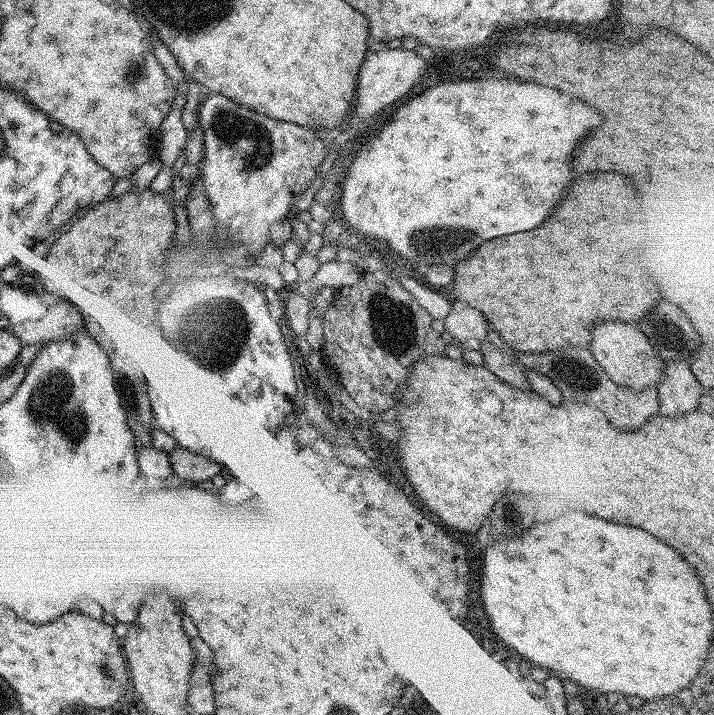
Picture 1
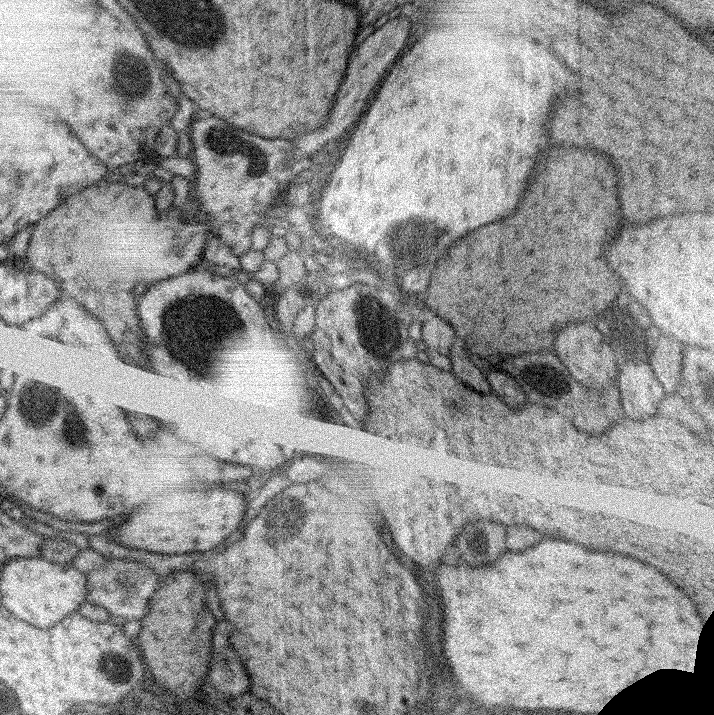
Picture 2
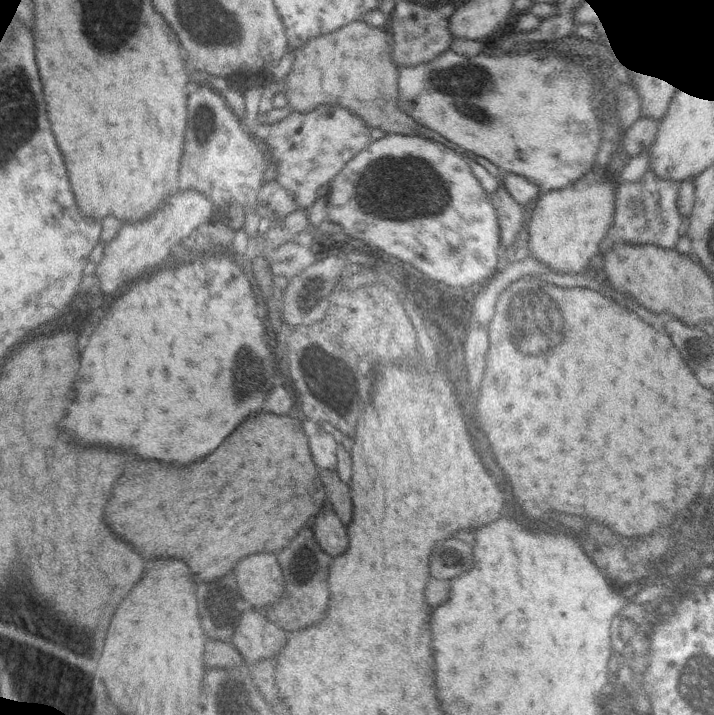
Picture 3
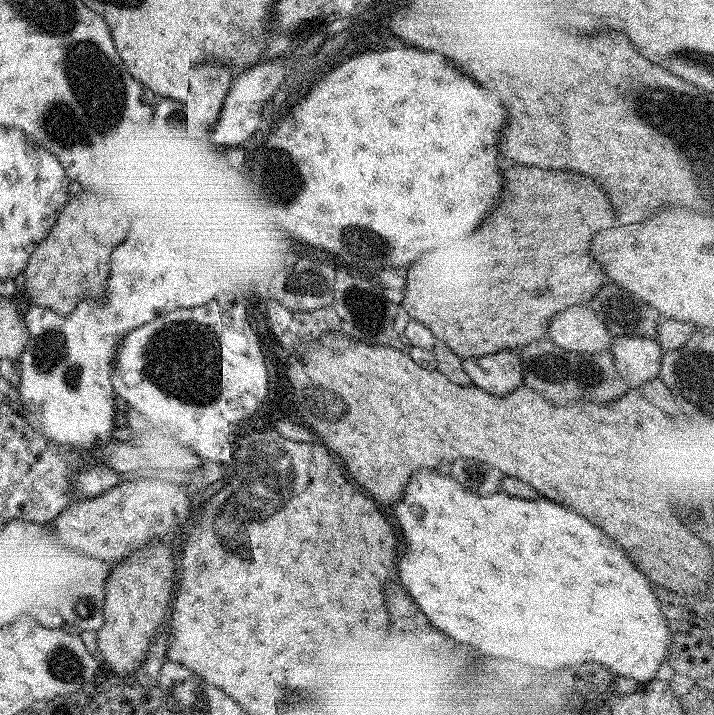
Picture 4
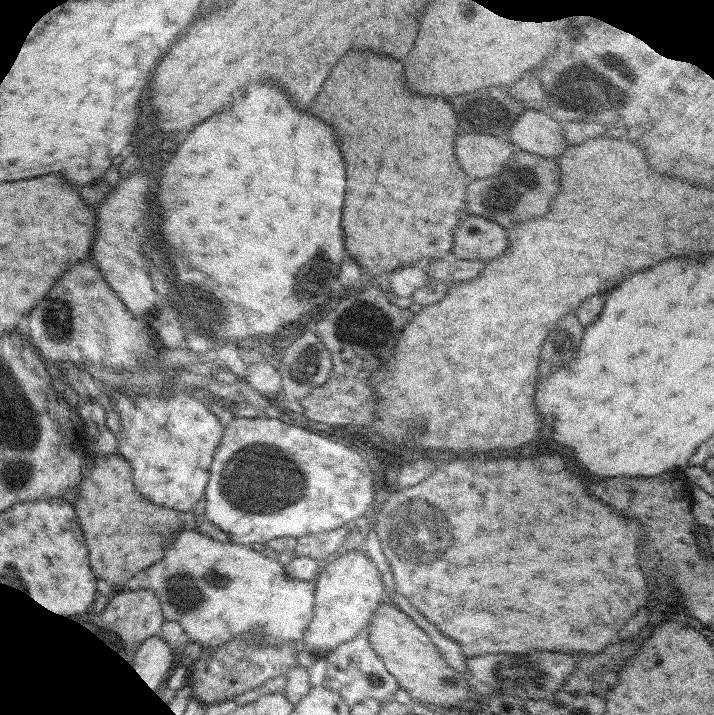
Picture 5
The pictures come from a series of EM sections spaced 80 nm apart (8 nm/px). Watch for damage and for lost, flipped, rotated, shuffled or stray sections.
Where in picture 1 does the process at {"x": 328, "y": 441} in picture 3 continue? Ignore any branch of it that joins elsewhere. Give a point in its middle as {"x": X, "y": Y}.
{"x": 467, "y": 325}

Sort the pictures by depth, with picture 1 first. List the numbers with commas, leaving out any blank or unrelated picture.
1, 2, 3, 5, 4

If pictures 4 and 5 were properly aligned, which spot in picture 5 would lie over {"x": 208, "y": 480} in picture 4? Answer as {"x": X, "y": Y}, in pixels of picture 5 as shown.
{"x": 355, "y": 541}

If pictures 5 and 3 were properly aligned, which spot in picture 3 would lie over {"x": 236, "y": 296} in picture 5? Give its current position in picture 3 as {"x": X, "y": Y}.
{"x": 221, "y": 284}

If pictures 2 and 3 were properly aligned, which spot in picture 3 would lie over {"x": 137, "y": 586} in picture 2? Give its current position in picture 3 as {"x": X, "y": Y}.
{"x": 641, "y": 237}

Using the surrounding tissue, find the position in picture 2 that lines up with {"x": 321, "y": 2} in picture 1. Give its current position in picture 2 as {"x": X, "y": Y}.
{"x": 323, "y": 11}

